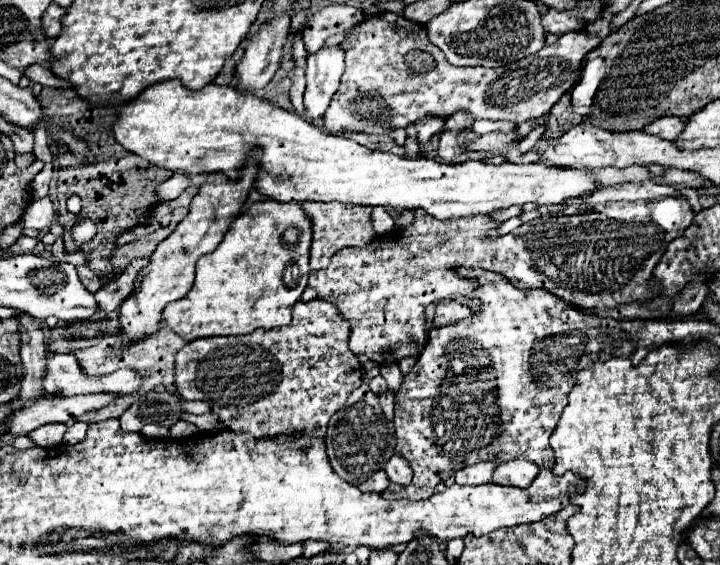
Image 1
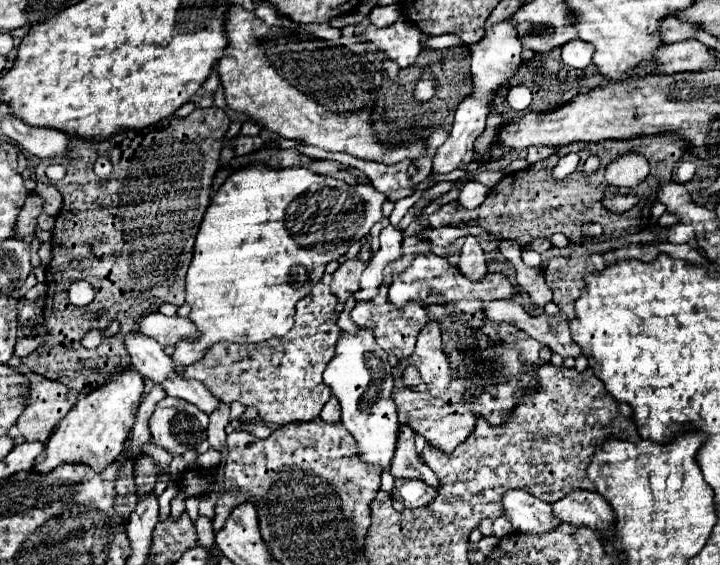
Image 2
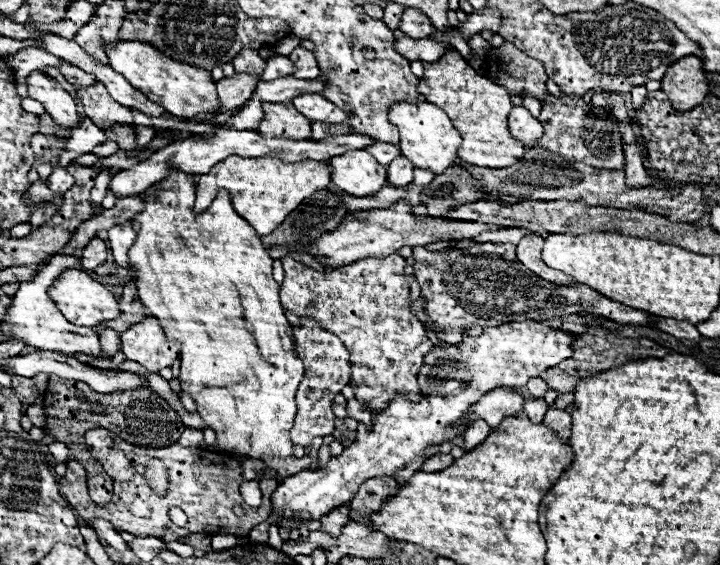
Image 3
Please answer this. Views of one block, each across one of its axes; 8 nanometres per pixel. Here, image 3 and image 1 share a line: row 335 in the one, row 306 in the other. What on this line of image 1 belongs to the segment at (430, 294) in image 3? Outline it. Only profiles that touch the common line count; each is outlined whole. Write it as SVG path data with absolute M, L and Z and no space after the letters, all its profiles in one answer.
M450 302L450 304L438 304L436 306L436 316L434 316L434 326L448 326L448 324L456 324L460 320L468 320L472 318L474 312L468 306L462 306L458 302Z

